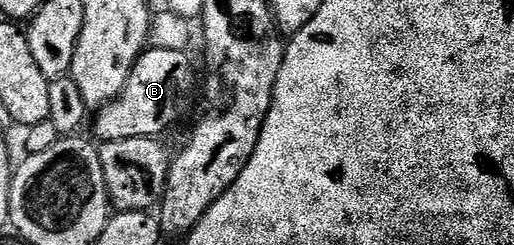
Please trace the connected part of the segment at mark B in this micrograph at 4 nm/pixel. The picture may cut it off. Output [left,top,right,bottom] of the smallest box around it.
[94,48,195,143]

